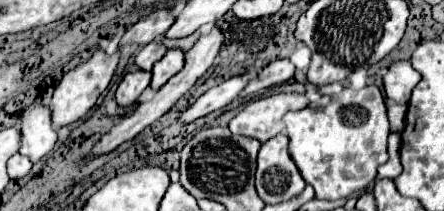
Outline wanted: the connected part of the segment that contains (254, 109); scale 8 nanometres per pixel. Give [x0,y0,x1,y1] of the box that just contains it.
[229,87,321,142]

